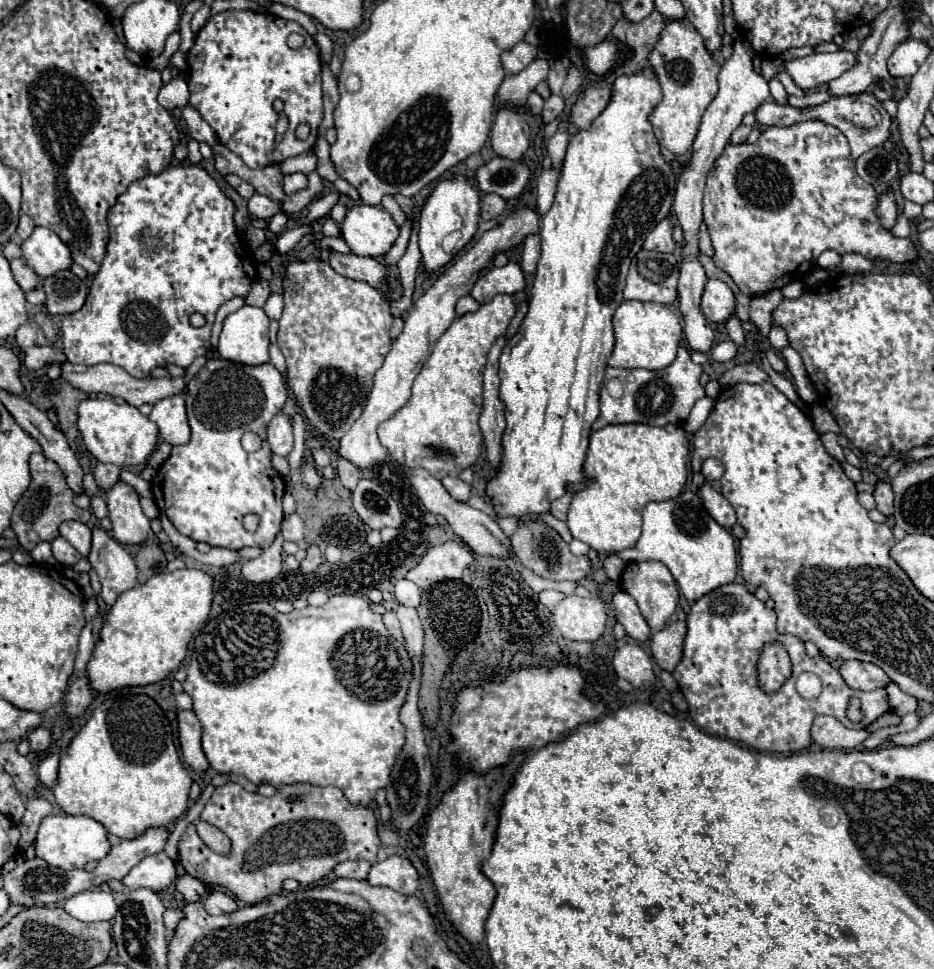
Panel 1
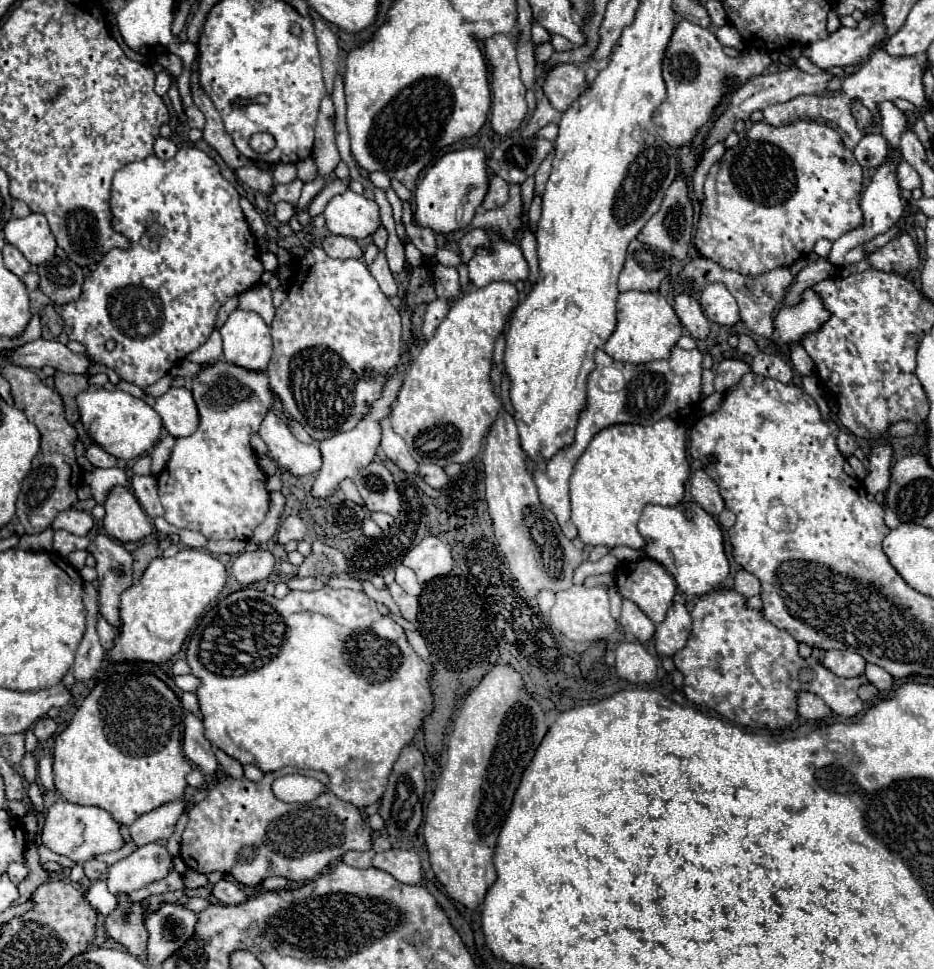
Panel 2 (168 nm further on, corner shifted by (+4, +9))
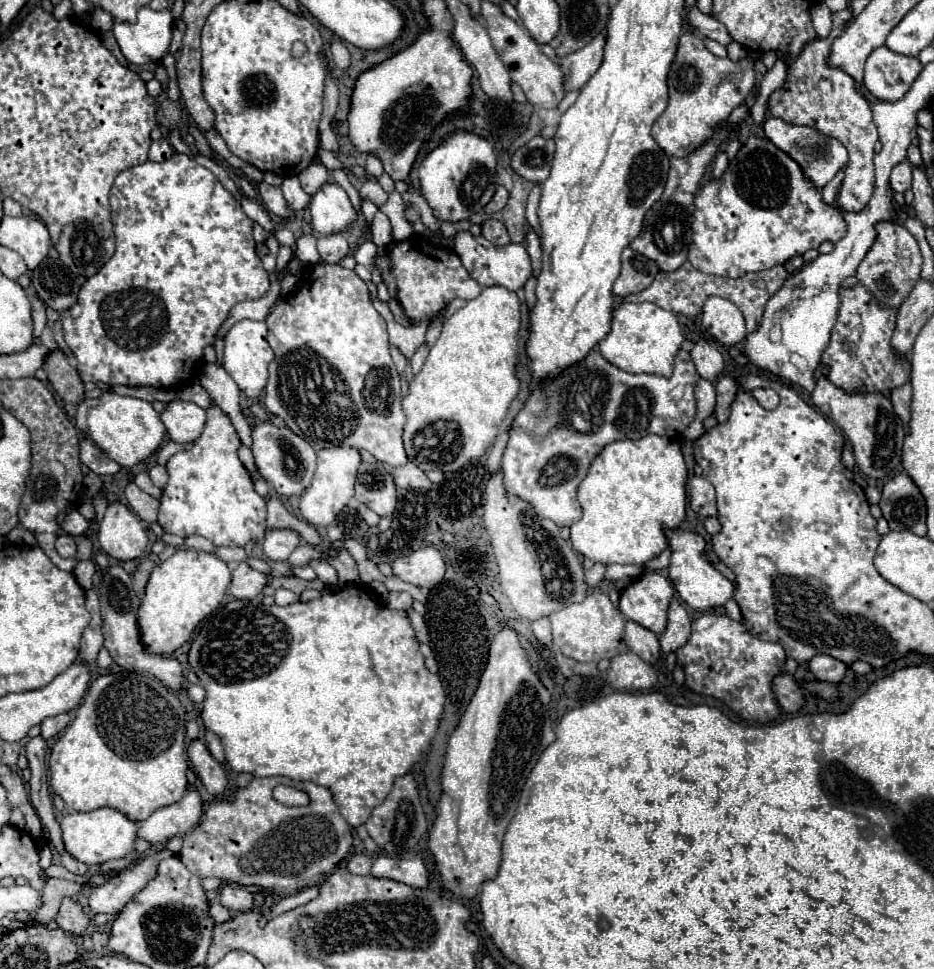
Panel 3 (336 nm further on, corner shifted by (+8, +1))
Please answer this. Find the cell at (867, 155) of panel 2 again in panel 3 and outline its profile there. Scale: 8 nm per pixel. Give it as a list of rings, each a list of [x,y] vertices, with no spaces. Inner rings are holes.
[[[840,170],[835,177],[823,188],[822,196],[823,200],[829,204],[832,205],[835,202],[837,191],[839,188],[839,185],[841,185],[841,181],[843,180],[844,173],[843,170]]]

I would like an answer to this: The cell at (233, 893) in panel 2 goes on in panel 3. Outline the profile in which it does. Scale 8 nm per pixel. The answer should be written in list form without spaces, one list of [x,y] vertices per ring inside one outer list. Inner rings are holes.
[[[225,885],[225,887],[221,887],[221,905],[227,907],[229,911],[233,911],[233,913],[251,911],[251,907],[253,907],[253,893],[247,891],[245,887]]]

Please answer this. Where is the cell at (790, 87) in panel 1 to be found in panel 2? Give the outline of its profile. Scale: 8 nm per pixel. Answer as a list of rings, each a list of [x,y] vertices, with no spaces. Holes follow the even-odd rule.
[[[681,19],[669,39],[663,57],[663,79],[667,85],[667,99],[657,107],[657,133],[671,147],[689,145],[695,131],[709,119],[715,105],[725,97],[725,77],[735,75],[739,83],[761,75],[771,65],[771,55],[761,49],[749,49],[747,55],[731,59],[723,53],[717,37],[699,25]]]

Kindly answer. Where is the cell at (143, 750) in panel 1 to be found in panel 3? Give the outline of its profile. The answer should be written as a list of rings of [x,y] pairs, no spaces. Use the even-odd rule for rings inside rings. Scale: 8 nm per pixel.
[[[131,671],[101,675],[89,687],[81,707],[77,709],[75,721],[65,729],[61,739],[53,745],[51,757],[49,757],[49,769],[51,769],[51,789],[53,789],[53,793],[57,793],[65,801],[65,805],[69,809],[73,809],[73,811],[93,811],[93,809],[99,809],[99,807],[115,807],[117,811],[123,811],[129,819],[145,821],[153,811],[167,807],[171,803],[177,803],[187,791],[185,773],[189,769],[189,763],[187,763],[187,753],[185,753],[185,709],[183,709],[181,701],[177,699],[177,695],[173,691],[169,691],[163,683],[159,683],[159,679],[155,679],[151,675],[131,673]]]

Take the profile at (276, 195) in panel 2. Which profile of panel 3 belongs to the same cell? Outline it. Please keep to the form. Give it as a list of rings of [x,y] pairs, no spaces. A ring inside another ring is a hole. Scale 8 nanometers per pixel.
[[[315,161],[315,163],[311,163],[311,165],[307,167],[307,171],[301,171],[301,173],[299,173],[299,179],[301,179],[303,189],[305,189],[309,195],[313,195],[321,185],[327,183],[329,171],[327,171],[327,167],[325,167],[323,163]]]

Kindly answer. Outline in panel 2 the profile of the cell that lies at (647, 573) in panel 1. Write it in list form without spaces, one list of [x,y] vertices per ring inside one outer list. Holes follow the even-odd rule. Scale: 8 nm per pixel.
[[[641,557],[635,561],[625,561],[617,567],[615,571],[615,583],[617,583],[617,591],[631,599],[653,623],[661,623],[665,619],[667,609],[673,603],[673,595],[677,591],[675,579],[665,571],[665,567],[661,563],[657,563],[651,557]]]

